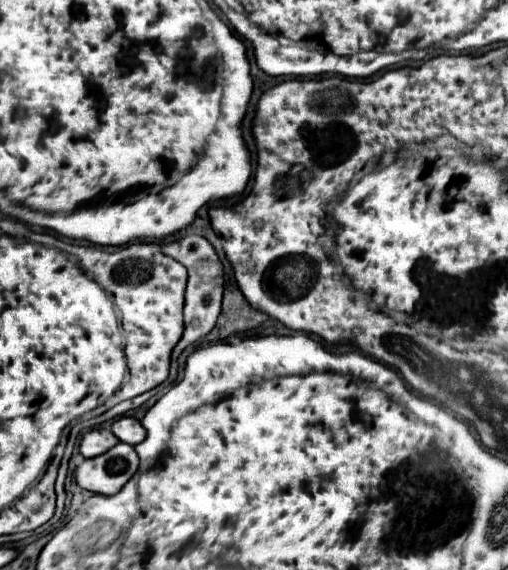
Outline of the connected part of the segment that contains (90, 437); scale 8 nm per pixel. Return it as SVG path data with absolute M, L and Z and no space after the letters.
M95 428L91 432L87 432L81 440L81 454L85 458L95 458L105 454L107 450L111 450L119 440L115 438L115 434L111 430L105 428Z

